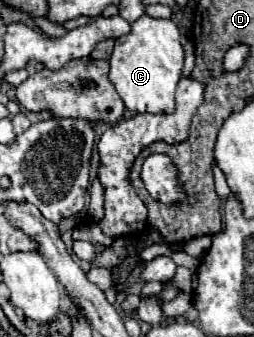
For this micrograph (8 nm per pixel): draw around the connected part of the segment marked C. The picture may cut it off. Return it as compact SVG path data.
M139 17L131 25L131 33L115 41L111 55L109 79L121 95L125 107L135 113L173 113L175 89L183 75L185 53L179 37L179 27L171 19Z

